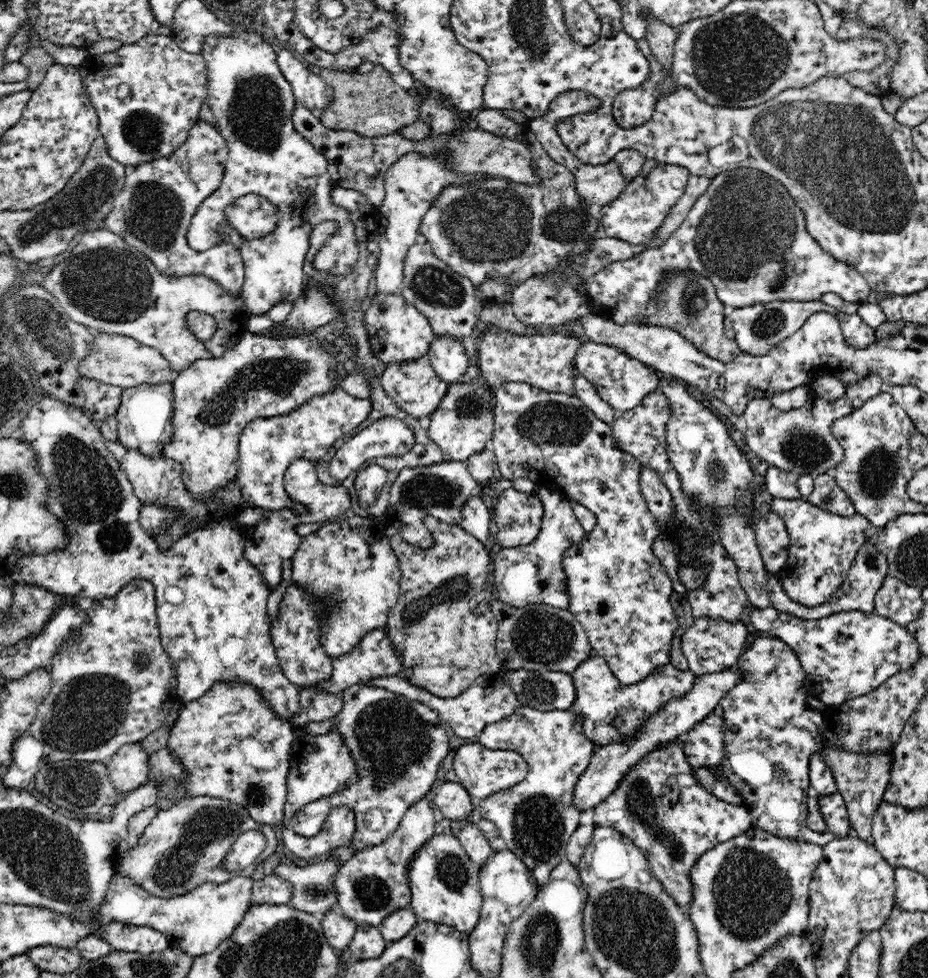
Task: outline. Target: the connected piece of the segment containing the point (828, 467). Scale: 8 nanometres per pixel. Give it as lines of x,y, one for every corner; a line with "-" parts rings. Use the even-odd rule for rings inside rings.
869,374
855,383
843,385
843,397
830,401
813,394
807,406
802,405
794,410
780,410
772,404
771,399
754,398
743,412
743,418
748,423
745,433
748,448
761,458
765,466
778,467
798,475
811,475
814,478
832,473
835,466
844,460
845,455
842,445
834,436
833,422
848,416
869,398
885,389
885,384
878,374

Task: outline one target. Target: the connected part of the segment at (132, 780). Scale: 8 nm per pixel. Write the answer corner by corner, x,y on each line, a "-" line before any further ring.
128,743
122,745
105,762
111,782
118,793
124,796
147,782
150,771
148,756
140,743

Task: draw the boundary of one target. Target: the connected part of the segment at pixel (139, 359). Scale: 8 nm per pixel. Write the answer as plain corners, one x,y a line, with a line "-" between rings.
96,332
95,339
92,340
92,350
93,352
80,362
79,373
82,377
122,389
172,382
174,370
170,362
167,362
158,350
144,346
128,336

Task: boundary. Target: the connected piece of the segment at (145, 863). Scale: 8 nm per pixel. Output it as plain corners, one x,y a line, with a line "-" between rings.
208,796
182,797
168,810
159,810
156,818
150,822
145,828
144,834
138,839
138,844
134,848
131,847
121,858
117,869
114,871
113,878
118,878
119,874
119,876
129,878
158,898
174,898
174,896
180,896
180,894
186,894
194,890
203,882
222,884
236,876
248,877
255,869
252,864
244,870
233,872
233,870
221,868
221,862
240,834
256,829
261,829
262,832
266,832
266,830
272,832
268,826
263,826
263,824
254,821
244,807
235,803

